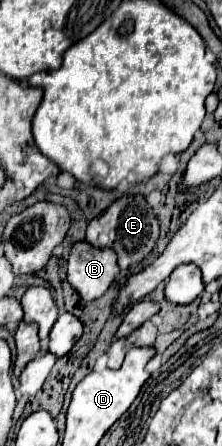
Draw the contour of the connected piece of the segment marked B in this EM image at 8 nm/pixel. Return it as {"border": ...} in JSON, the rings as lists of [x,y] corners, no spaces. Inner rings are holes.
{"border":[[[87,241],[75,243],[67,261],[67,281],[83,301],[101,297],[119,273],[113,249],[97,249]]]}

